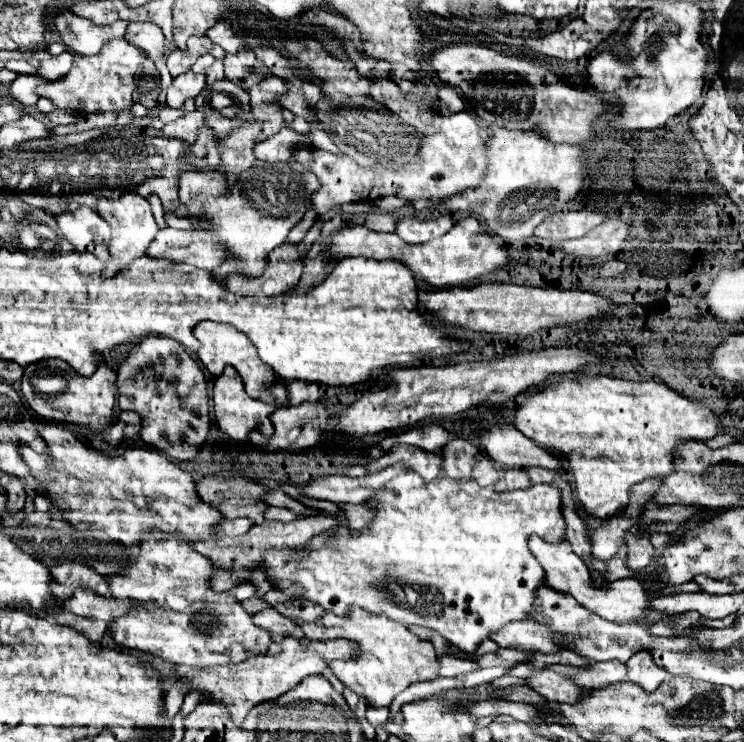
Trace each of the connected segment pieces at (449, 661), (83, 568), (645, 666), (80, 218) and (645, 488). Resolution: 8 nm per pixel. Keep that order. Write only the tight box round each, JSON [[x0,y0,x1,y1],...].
[[439,656,479,676],[51,560,111,600],[627,650,669,692],[57,208,111,262],[631,478,661,508]]

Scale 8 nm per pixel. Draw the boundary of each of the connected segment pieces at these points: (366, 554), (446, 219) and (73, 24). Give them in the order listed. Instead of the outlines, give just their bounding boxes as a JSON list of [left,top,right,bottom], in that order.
[[263,472,565,652],[397,215,453,244],[55,10,129,56]]

